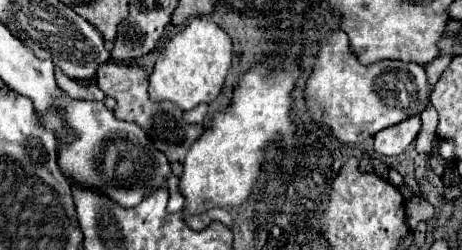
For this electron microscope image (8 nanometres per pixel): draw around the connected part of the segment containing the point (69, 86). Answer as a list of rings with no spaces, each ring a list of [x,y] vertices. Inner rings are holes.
[[[58,66],[54,70],[54,76],[56,76],[56,84],[66,94],[70,94],[70,98],[76,98],[76,100],[104,100],[104,94],[100,90],[82,90],[82,86],[78,82],[66,78],[66,74],[62,74],[62,70]]]

